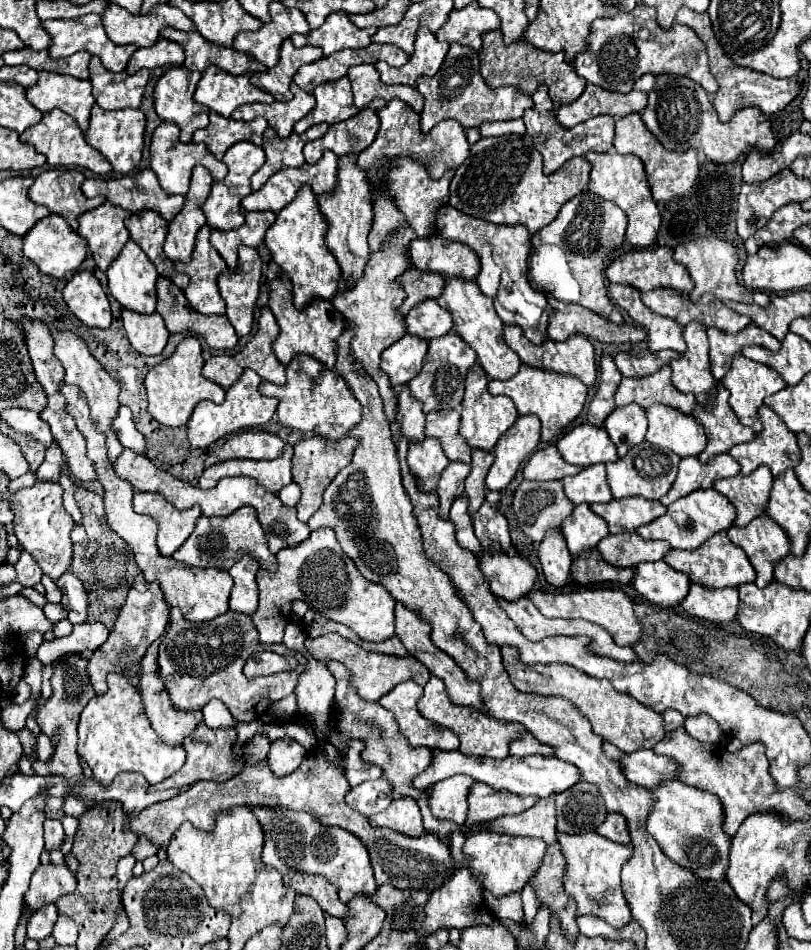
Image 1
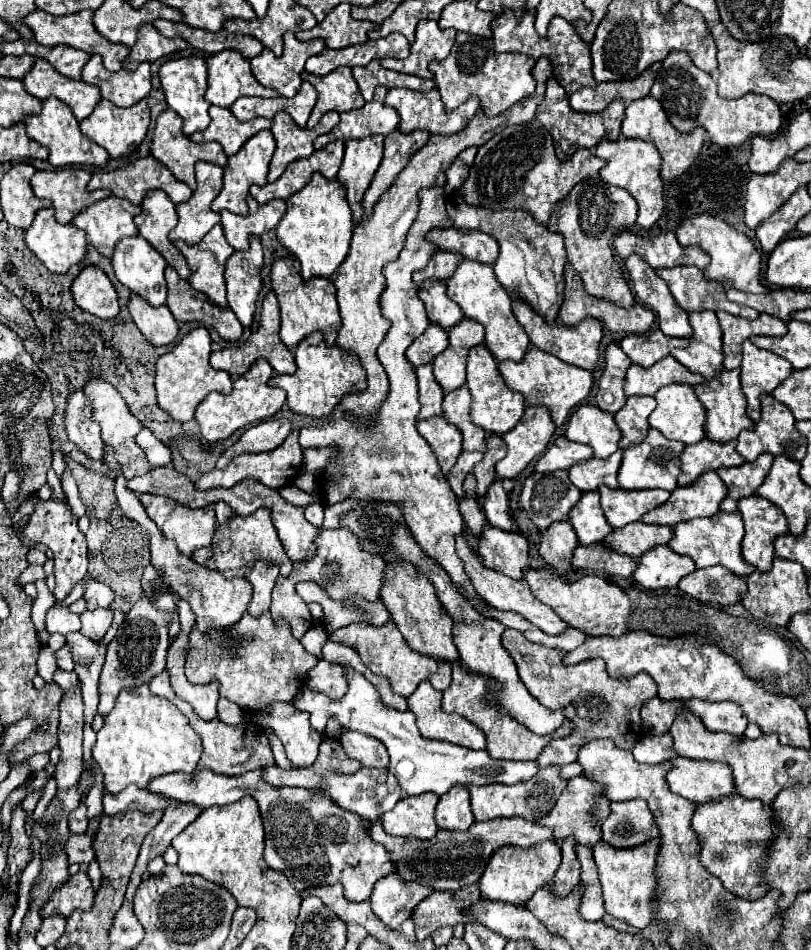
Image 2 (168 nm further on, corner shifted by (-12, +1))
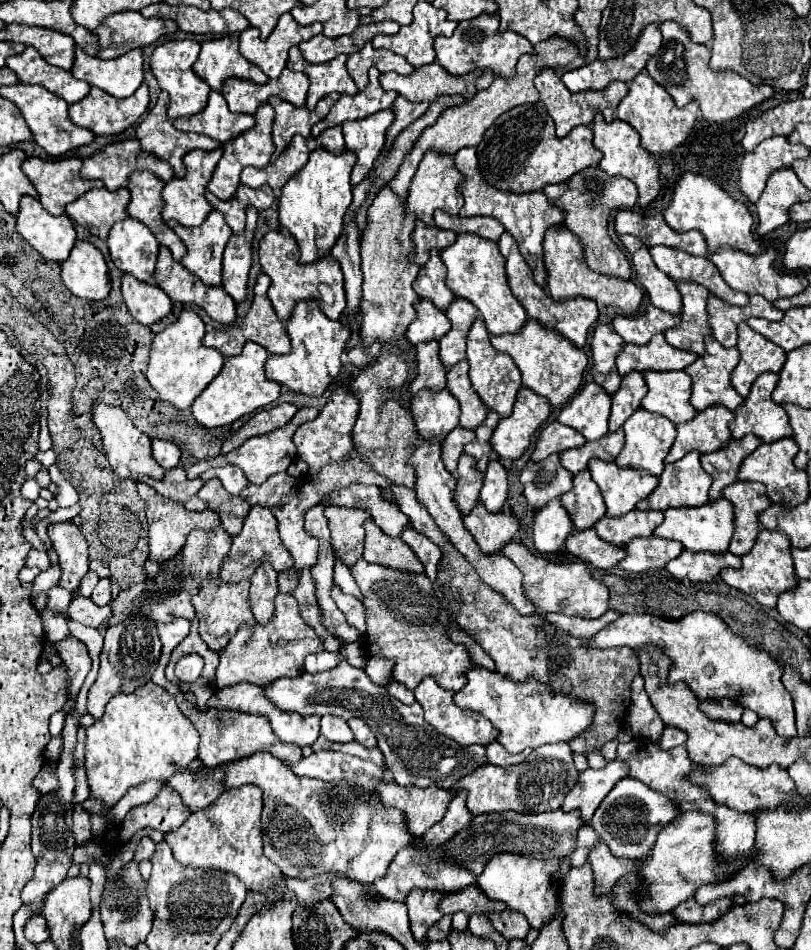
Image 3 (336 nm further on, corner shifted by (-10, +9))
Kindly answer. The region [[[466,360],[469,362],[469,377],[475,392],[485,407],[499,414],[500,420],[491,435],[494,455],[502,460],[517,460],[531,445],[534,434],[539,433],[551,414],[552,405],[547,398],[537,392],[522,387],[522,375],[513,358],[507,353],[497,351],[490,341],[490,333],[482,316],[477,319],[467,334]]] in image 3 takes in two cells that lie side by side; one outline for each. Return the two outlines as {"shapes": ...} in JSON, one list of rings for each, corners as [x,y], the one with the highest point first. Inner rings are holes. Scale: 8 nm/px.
{"shapes":[[[[480,315],[477,316],[467,334],[466,360],[469,362],[471,383],[485,407],[498,413],[500,418],[509,417],[513,411],[517,392],[522,386],[522,375],[513,358],[493,347],[490,333]]],[[[522,387],[514,401],[509,417],[500,418],[491,435],[494,455],[502,460],[517,460],[531,445],[534,434],[539,433],[551,414],[552,405],[537,392]]]]}

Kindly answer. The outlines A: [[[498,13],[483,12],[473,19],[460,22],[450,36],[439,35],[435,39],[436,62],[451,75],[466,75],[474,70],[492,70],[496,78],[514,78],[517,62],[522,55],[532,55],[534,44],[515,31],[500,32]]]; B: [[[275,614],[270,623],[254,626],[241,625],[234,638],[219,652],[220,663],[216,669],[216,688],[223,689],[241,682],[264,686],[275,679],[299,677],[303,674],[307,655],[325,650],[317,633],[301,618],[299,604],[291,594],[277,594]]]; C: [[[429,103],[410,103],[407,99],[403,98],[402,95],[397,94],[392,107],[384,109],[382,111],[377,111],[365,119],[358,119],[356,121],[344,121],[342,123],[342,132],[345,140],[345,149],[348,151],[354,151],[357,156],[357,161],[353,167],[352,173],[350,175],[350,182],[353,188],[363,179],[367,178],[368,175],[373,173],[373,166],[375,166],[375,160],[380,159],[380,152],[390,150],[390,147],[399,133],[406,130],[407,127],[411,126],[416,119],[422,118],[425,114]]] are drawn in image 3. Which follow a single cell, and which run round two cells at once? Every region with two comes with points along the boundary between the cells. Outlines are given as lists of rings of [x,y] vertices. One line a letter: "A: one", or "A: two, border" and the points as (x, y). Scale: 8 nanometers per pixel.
A: one
B: one
C: two, border (392, 107), (394, 115), (392, 122), (386, 128), (384, 150)

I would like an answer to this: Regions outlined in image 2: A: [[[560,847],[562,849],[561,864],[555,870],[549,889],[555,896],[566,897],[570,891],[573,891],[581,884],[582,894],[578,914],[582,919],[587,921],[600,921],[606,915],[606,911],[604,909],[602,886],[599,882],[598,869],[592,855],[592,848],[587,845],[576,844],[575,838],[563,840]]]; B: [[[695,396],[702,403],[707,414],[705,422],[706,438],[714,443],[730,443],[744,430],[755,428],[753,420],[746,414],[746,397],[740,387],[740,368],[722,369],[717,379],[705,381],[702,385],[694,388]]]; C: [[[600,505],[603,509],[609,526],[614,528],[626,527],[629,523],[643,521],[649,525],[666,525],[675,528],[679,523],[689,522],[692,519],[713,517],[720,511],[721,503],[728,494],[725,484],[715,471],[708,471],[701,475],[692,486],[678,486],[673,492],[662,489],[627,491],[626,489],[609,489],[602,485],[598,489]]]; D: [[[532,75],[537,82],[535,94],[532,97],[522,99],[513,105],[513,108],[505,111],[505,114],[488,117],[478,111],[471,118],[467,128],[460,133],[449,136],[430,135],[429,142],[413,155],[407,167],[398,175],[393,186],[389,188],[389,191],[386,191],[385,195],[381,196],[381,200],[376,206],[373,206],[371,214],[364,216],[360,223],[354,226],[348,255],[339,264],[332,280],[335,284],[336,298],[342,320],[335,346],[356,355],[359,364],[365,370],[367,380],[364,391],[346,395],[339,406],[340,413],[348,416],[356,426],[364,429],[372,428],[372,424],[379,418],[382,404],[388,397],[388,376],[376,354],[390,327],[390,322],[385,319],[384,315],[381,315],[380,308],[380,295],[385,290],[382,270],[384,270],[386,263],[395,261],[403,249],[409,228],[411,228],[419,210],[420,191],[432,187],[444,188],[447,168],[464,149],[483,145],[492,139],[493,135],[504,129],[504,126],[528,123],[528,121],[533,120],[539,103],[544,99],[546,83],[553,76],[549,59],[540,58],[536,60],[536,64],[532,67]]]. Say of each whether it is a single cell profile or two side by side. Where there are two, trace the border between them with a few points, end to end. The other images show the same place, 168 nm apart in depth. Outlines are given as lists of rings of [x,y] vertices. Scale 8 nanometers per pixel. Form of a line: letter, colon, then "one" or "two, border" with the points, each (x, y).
A: two, border (576, 844), (574, 846), (574, 853), (579, 864), (580, 883)
B: one
C: two, border (671, 492), (666, 501), (649, 510), (641, 519)
D: one

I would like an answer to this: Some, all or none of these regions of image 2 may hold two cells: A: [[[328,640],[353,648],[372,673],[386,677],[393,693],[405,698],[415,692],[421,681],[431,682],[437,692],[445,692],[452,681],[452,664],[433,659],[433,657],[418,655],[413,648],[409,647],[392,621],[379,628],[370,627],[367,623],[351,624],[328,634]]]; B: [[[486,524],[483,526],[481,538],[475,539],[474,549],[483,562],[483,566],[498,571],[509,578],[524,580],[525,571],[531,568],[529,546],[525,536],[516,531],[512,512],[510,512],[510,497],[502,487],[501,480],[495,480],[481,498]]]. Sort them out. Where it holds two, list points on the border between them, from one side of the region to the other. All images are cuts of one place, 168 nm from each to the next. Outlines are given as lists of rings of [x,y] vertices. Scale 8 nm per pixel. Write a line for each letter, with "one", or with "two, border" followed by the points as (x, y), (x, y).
A: one
B: two, border (486, 524), (503, 530), (515, 530)

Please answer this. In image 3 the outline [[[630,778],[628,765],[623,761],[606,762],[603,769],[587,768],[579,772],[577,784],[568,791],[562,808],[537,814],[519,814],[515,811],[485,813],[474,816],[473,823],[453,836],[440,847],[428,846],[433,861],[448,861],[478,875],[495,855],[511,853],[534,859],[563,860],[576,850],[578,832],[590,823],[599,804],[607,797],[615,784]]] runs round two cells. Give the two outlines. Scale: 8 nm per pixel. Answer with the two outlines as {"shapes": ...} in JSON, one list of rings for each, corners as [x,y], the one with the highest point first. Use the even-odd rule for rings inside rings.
{"shapes":[[[[623,761],[606,762],[603,769],[587,768],[579,772],[577,784],[568,791],[562,805],[565,812],[578,810],[580,818],[590,823],[599,804],[607,797],[615,784],[630,778],[628,765]]],[[[562,808],[537,814],[519,814],[515,811],[485,813],[474,816],[473,823],[453,836],[440,847],[428,846],[433,861],[448,861],[464,867],[478,875],[495,855],[511,853],[534,859],[563,860],[576,850],[578,832],[586,822],[580,818],[580,811],[563,811]]]]}

